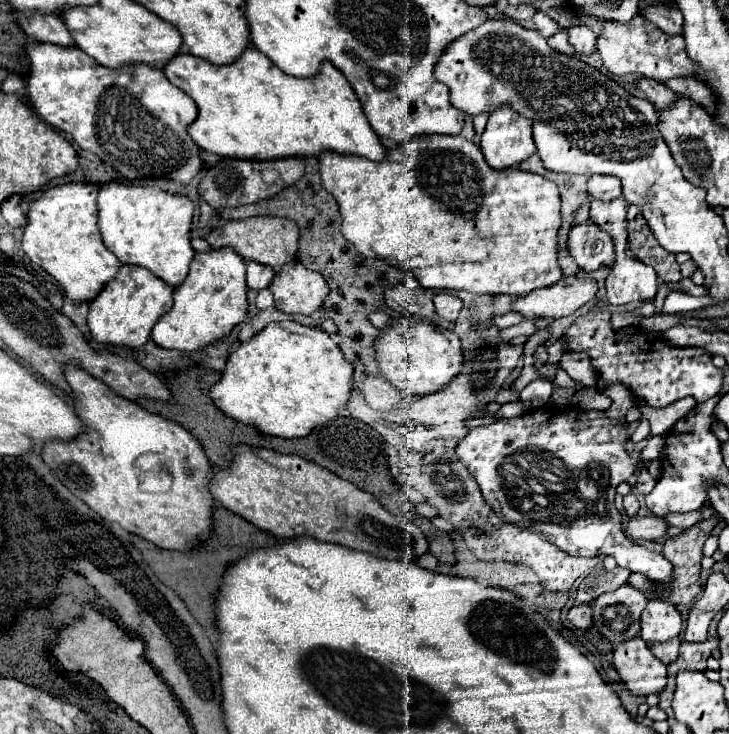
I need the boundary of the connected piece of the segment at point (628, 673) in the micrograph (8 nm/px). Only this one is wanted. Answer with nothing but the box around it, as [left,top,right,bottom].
[614,638,666,696]

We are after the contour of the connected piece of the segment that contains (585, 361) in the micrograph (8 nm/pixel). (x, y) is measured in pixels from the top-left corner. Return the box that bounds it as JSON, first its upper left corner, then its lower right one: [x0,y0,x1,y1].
[560,352,598,387]

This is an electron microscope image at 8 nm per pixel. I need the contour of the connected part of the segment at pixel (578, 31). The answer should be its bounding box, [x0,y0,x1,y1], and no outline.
[566,26,596,56]

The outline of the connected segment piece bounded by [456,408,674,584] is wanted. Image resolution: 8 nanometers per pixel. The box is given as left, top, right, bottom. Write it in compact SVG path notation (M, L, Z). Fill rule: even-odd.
M538 408L516 418L500 418L488 426L470 428L456 446L456 458L464 464L470 476L474 476L486 504L502 522L510 522L518 528L526 528L528 532L544 536L570 556L590 558L608 554L616 558L618 566L628 568L630 572L640 572L658 584L670 584L670 580L674 580L672 564L662 554L650 552L626 538L622 530L622 516L614 506L616 486L620 482L626 482L638 470L638 464L626 452L628 440L628 422L612 420L604 410L574 408L556 412L552 408ZM538 494L546 496L552 504L568 508L530 508L532 496Z

